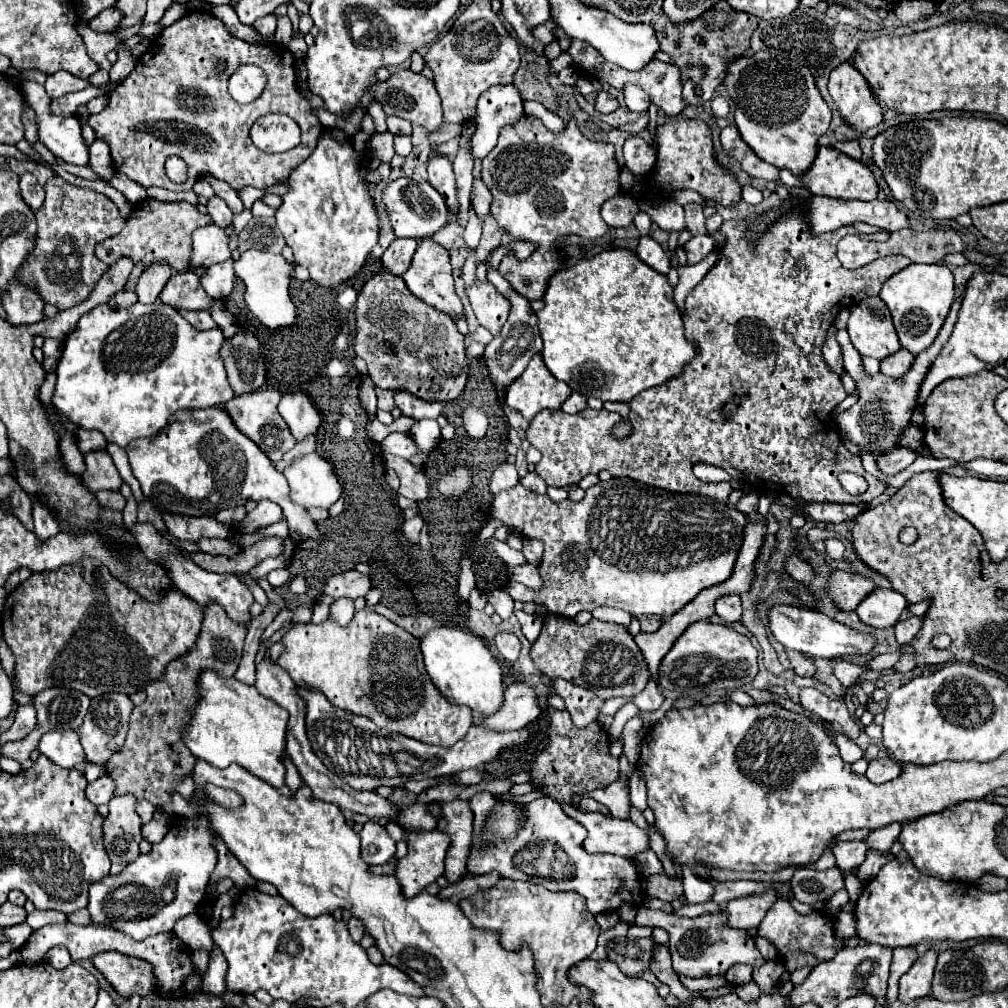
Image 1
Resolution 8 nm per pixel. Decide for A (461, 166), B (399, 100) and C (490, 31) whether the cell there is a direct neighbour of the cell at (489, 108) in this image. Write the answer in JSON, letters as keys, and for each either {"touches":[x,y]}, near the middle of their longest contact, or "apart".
{"A":{"touches":[469,148]},"B":"apart","C":{"touches":[483,91]}}

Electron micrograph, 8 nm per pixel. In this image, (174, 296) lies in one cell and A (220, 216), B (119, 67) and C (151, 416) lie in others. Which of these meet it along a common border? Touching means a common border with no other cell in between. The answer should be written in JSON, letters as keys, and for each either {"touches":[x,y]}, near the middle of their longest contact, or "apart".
{"A":"apart","B":"apart","C":{"touches":[167,304]}}

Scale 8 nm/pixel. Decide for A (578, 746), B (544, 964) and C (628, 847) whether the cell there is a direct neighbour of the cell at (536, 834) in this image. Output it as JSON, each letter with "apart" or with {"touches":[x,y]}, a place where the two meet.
{"A":{"touches":[551,798]},"B":{"touches":[553,891]},"C":{"touches":[587,835]}}

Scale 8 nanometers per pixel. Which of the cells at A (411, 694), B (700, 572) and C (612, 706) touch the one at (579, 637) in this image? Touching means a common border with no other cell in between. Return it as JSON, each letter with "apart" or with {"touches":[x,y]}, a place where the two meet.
{"A":"apart","B":{"touches":[559,615]},"C":{"touches":[617,697]}}

